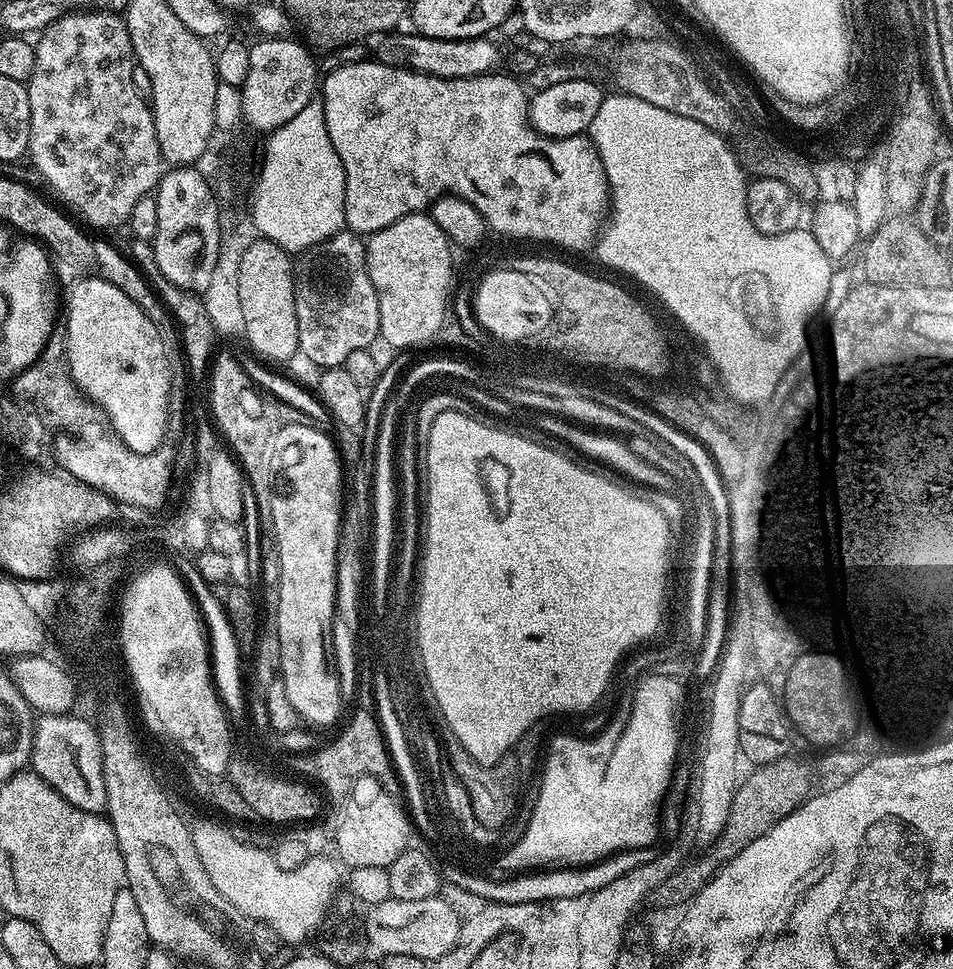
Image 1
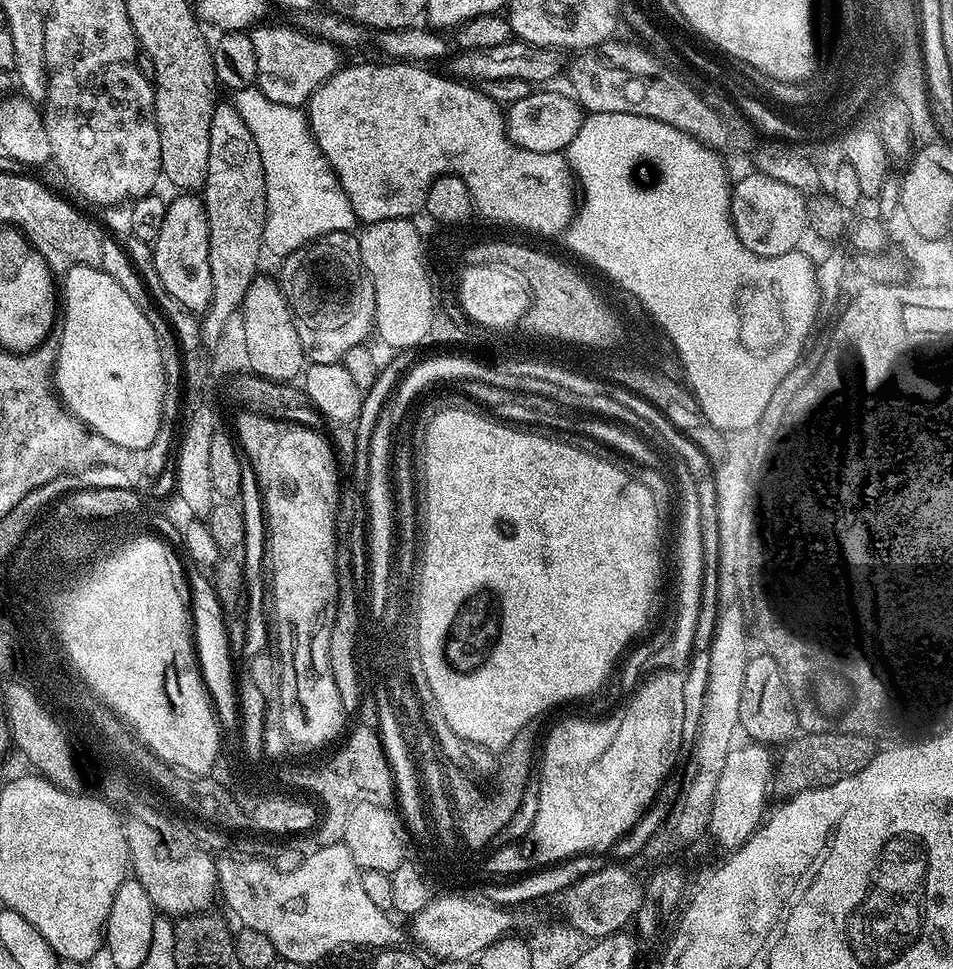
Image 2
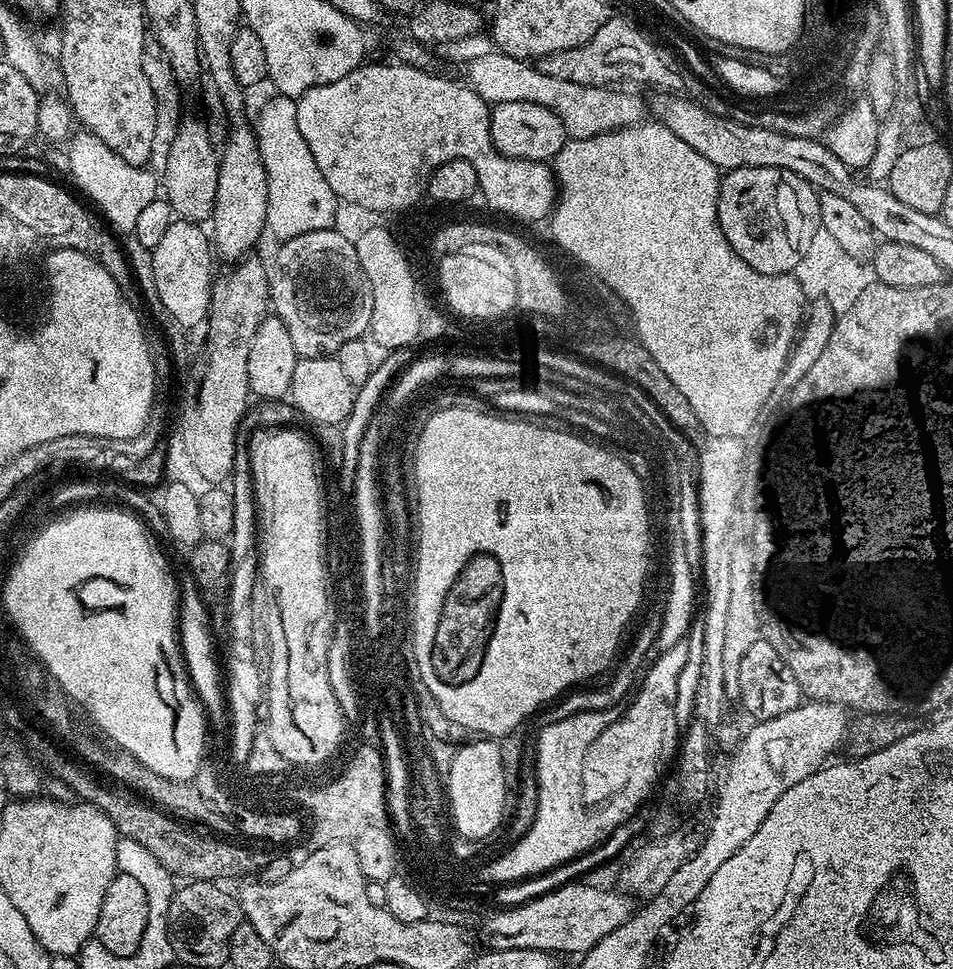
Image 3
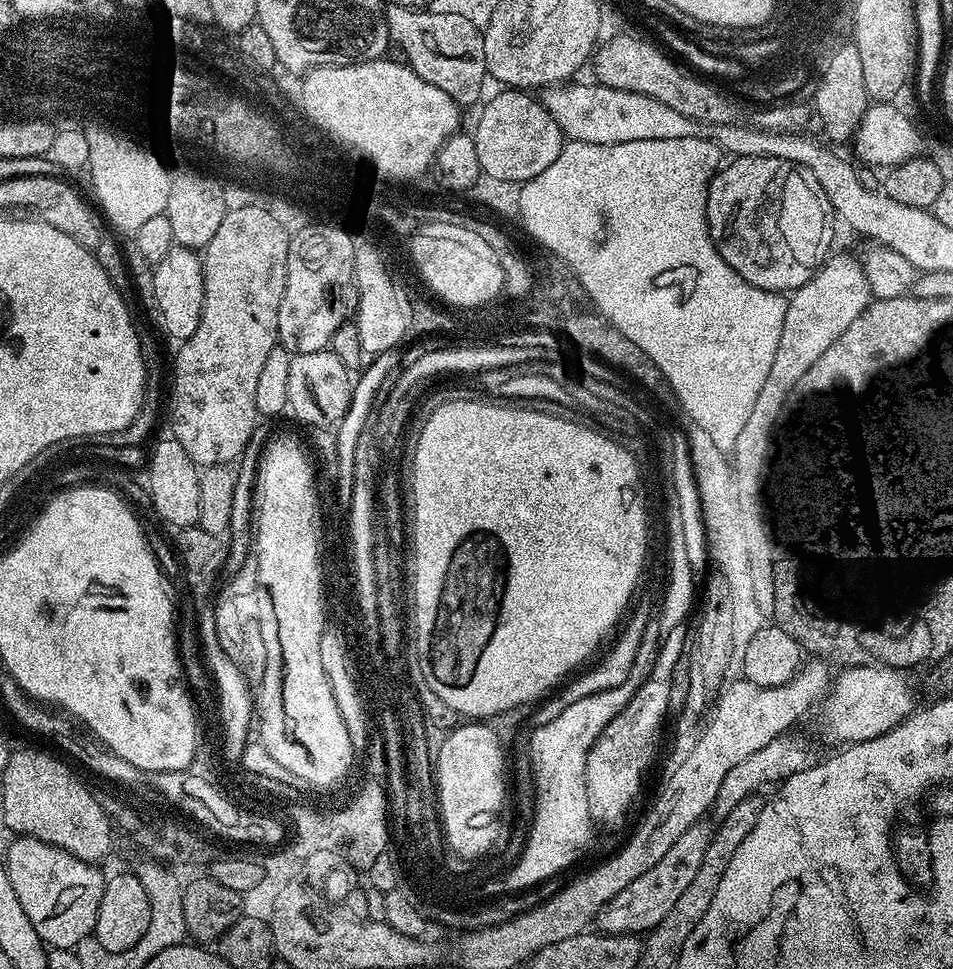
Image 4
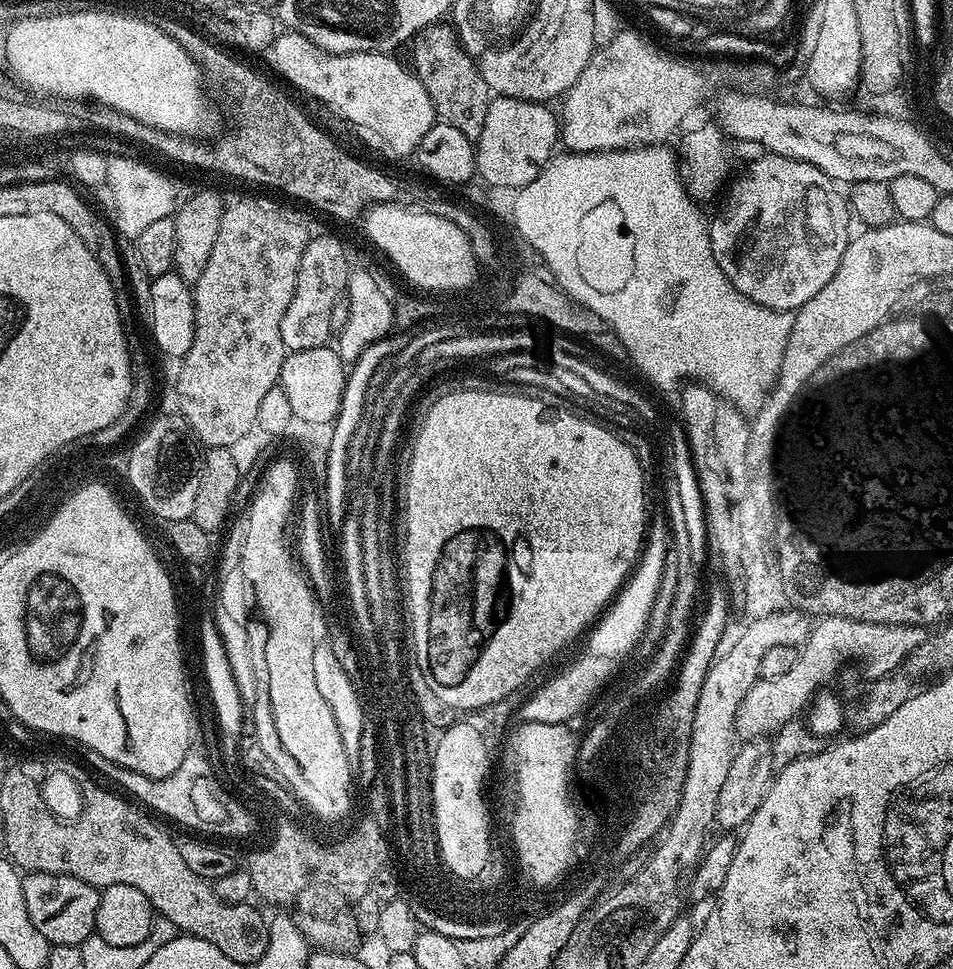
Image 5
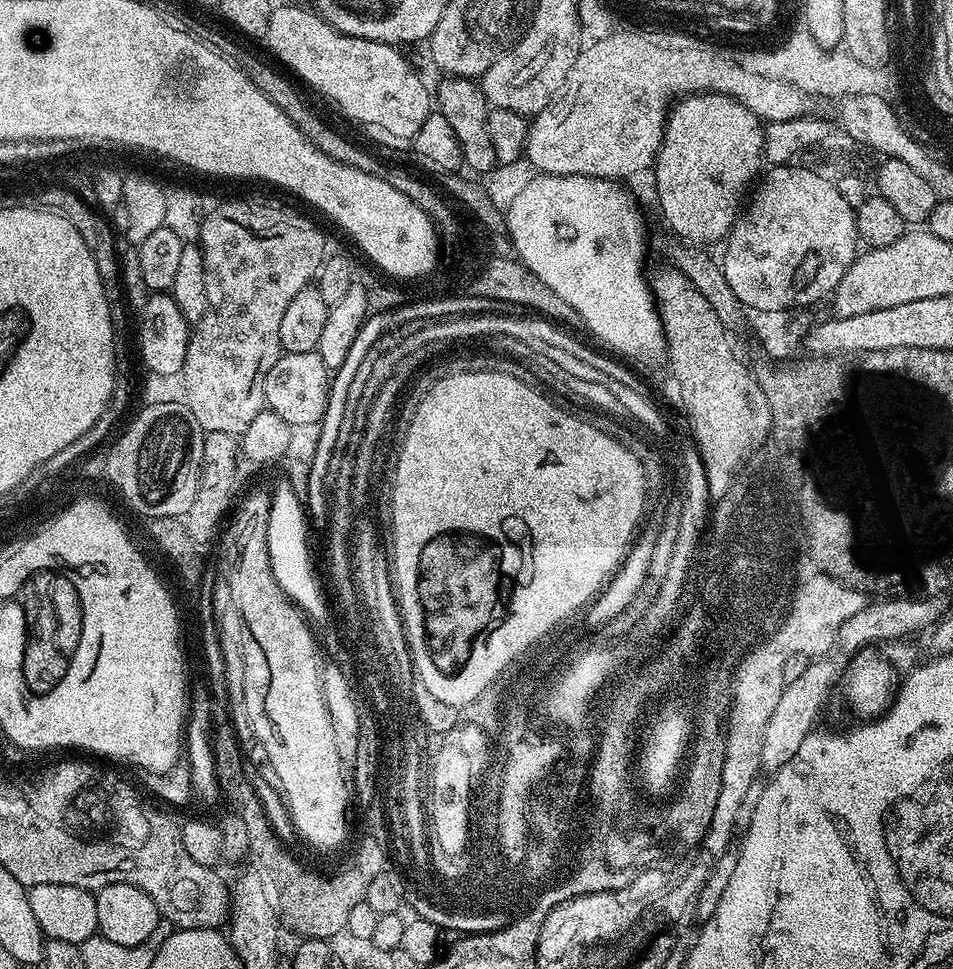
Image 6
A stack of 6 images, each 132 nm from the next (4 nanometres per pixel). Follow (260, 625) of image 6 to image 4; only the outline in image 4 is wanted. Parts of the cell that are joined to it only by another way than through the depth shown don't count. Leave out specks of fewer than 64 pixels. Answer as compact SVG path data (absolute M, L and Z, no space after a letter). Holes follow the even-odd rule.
M273 435L258 456L254 539L260 544L260 576L264 576L264 584L268 584L272 600L276 600L276 616L280 616L280 636L268 640L268 676L264 676L268 696L264 696L255 708L260 715L258 739L265 744L274 761L318 788L328 784L328 780L336 780L336 775L348 768L348 758L353 750L350 734L346 734L346 722L342 722L338 702L334 702L334 690L324 669L326 581L320 556L320 500L316 497L316 476L303 446L288 436Z

